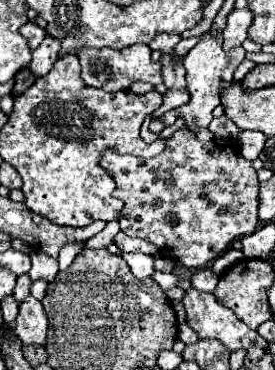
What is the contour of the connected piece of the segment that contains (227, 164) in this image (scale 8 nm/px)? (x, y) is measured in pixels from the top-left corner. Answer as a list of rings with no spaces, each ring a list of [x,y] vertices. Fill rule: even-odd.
[[[181,127],[179,131],[175,131],[173,137],[167,139],[165,151],[149,161],[131,155],[117,155],[107,149],[101,163],[103,167],[107,167],[107,171],[111,171],[117,183],[117,199],[123,199],[125,203],[119,217],[121,229],[131,237],[143,237],[159,245],[159,249],[179,265],[203,269],[213,259],[217,259],[231,245],[231,241],[251,235],[257,229],[257,171],[253,169],[251,161],[241,155],[233,139],[217,137],[209,129],[193,133],[187,127]]]

